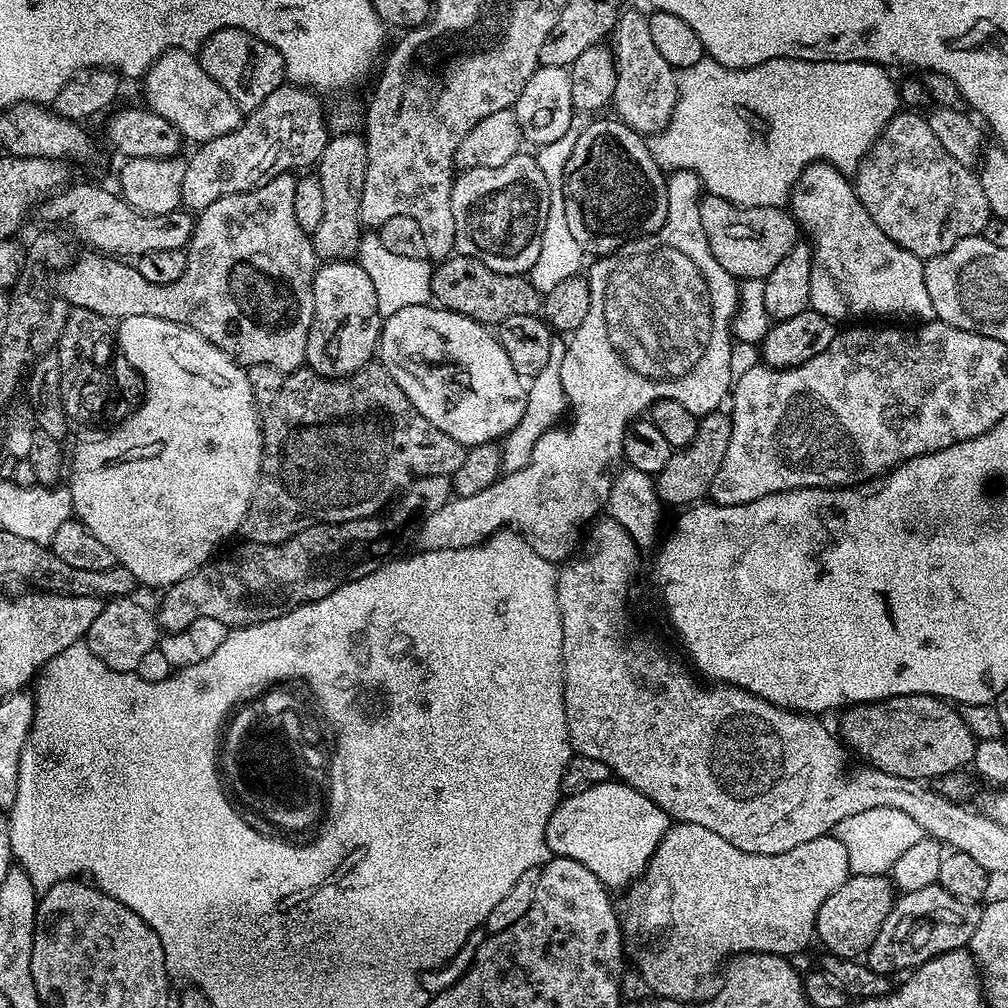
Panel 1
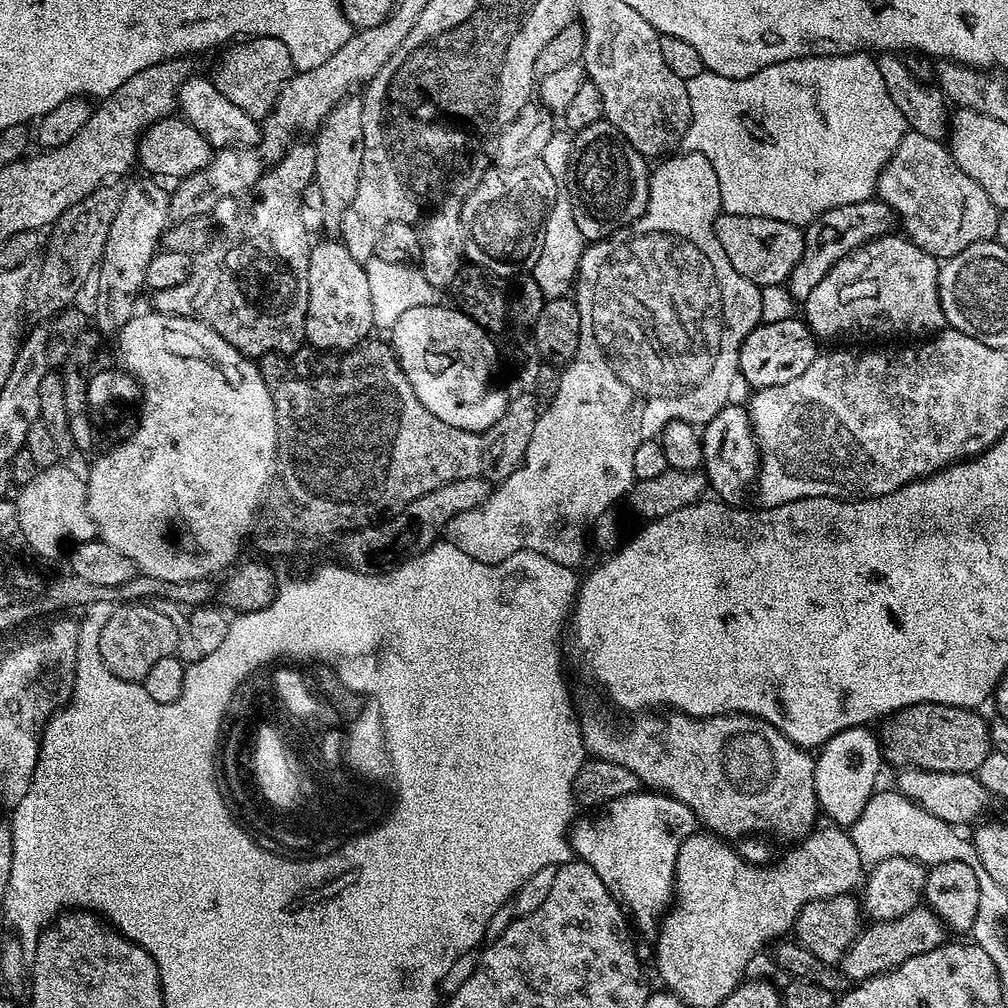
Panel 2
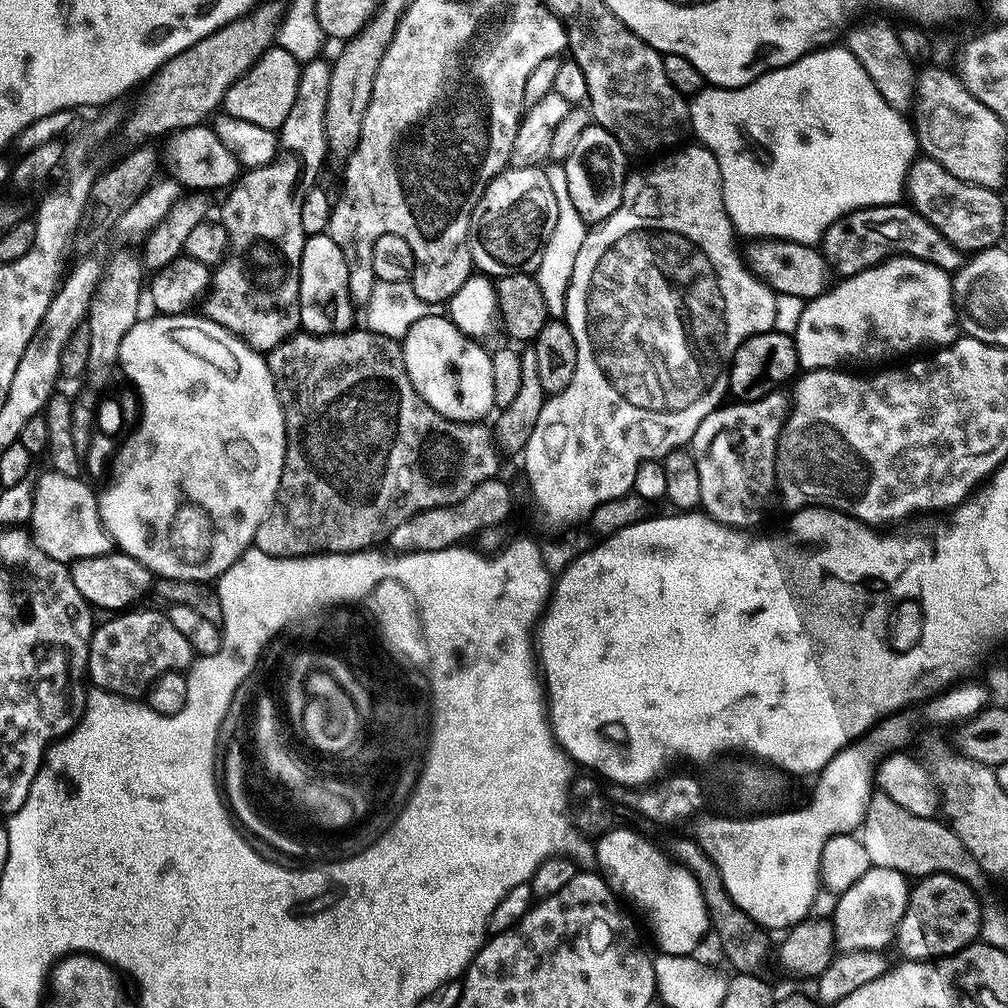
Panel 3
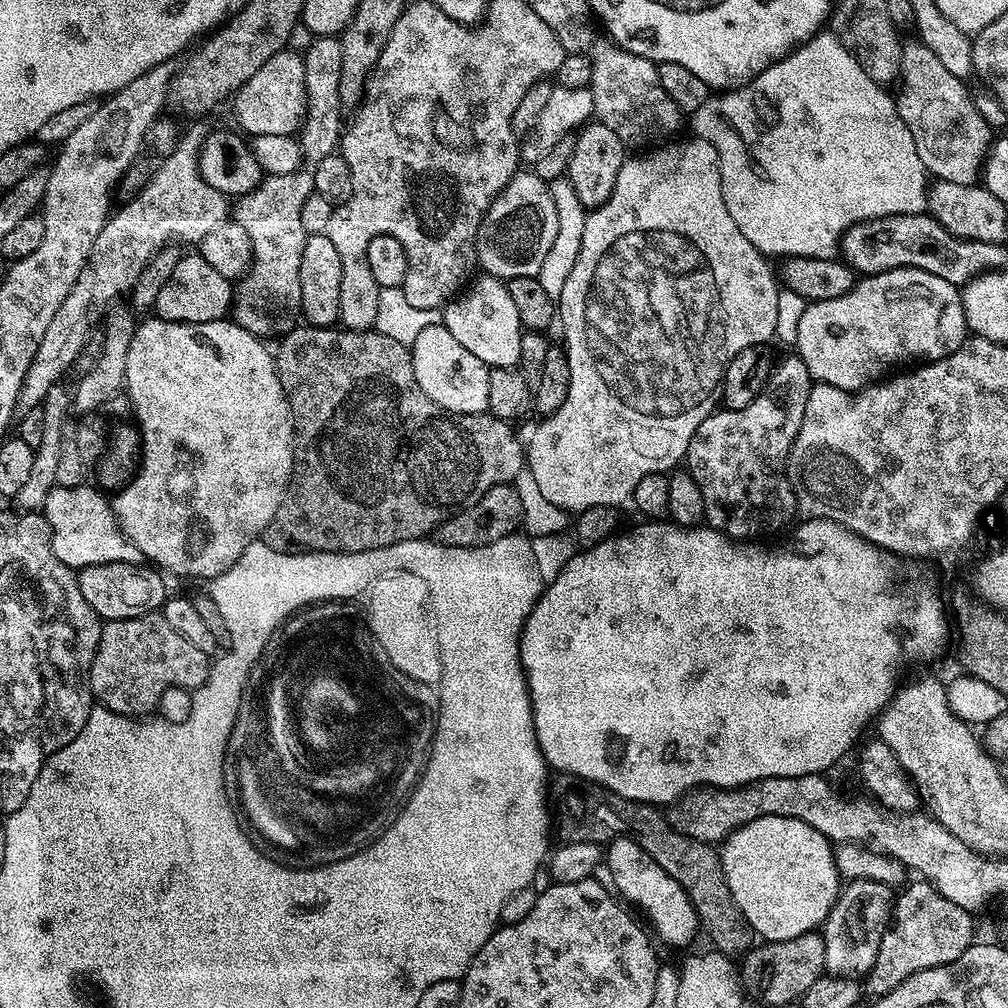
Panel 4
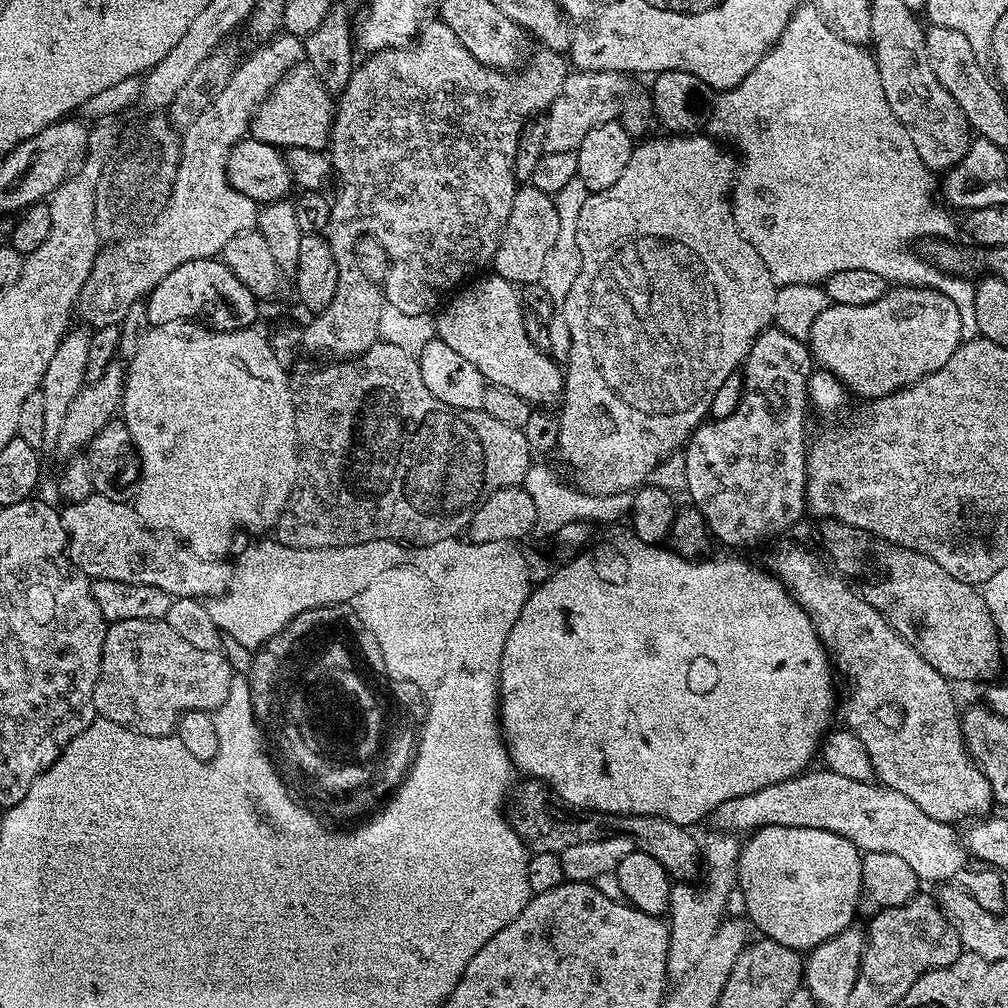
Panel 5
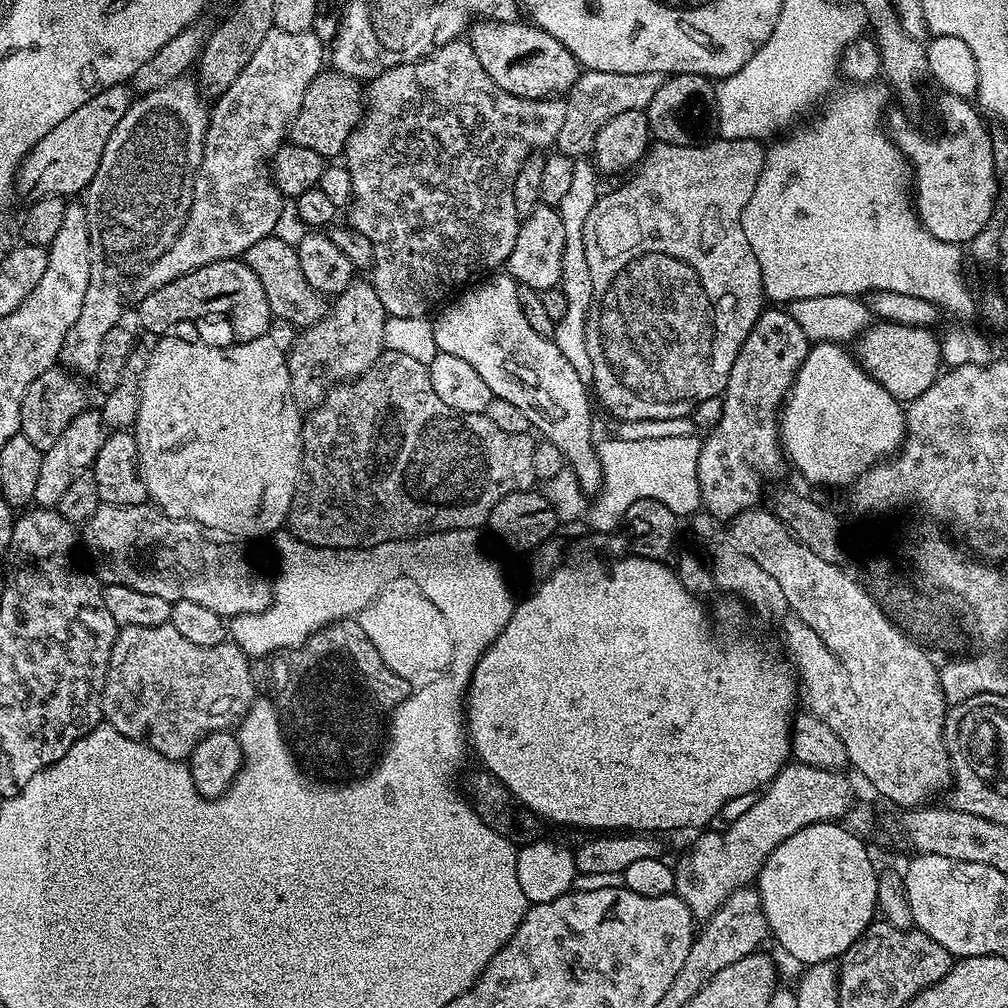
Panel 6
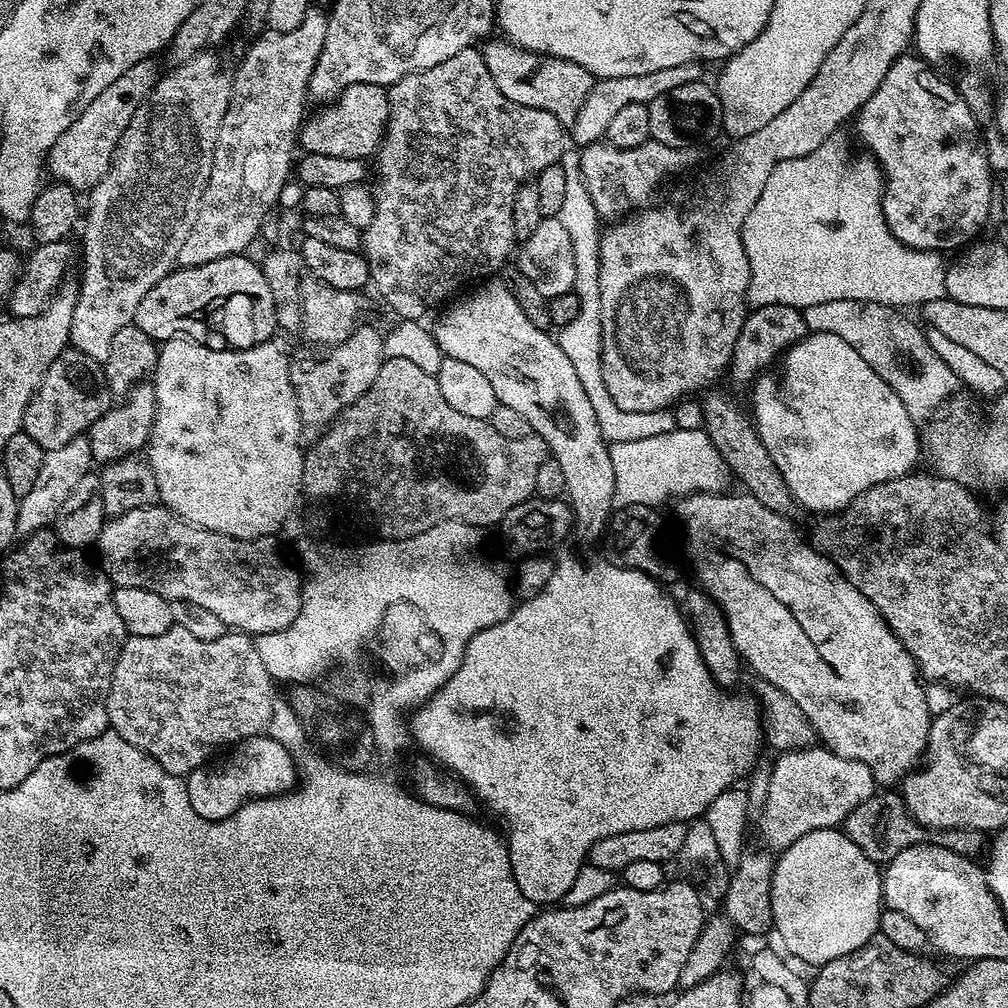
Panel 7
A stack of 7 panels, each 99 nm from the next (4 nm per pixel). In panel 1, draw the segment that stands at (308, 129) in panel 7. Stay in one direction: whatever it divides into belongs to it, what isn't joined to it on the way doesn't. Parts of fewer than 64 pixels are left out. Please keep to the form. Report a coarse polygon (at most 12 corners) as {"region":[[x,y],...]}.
{"region":[[241,28],[210,34],[202,70],[244,114],[286,80],[282,54]]}

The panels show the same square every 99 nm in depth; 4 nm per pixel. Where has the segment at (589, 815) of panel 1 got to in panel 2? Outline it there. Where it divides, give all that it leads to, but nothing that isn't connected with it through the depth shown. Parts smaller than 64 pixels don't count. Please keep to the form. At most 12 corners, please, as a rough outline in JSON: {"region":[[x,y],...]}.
{"region":[[641,790],[571,825],[635,927],[674,896],[694,810]]}

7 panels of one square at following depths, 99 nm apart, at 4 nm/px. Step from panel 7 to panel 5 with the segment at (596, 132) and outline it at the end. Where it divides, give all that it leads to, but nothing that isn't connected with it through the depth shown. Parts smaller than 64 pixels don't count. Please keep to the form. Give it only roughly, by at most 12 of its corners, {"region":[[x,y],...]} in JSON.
{"region":[[569,71],[548,108],[545,152],[575,152],[621,115],[625,77]]}

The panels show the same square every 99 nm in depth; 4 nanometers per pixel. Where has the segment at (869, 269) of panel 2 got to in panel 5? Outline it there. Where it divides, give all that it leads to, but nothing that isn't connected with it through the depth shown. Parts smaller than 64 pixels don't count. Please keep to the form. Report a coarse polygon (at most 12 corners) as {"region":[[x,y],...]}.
{"region":[[935,287],[829,303],[813,361],[871,402],[942,370],[958,307]]}

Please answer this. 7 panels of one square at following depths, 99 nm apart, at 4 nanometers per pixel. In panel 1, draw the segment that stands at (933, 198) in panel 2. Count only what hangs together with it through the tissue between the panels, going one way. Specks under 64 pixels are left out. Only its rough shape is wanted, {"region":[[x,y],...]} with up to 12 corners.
{"region":[[897,111],[854,187],[902,250],[946,254],[993,219],[979,175]]}

